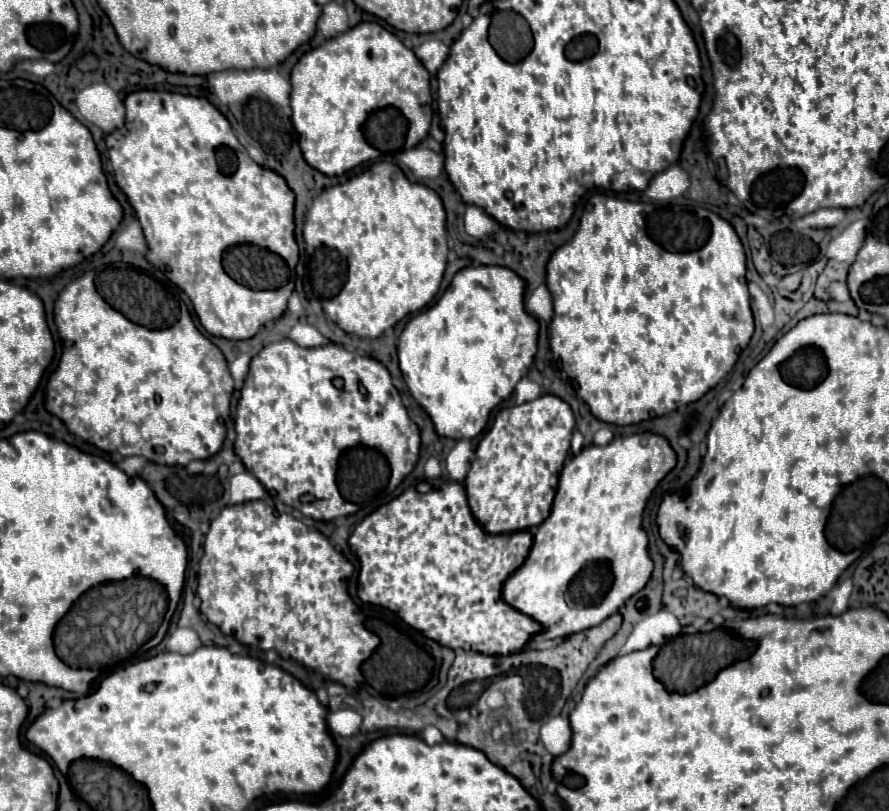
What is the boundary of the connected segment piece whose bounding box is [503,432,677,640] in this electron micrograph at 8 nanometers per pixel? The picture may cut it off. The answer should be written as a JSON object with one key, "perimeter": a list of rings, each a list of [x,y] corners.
{"perimeter":[[[653,432],[615,438],[607,446],[589,444],[565,464],[551,516],[535,532],[525,564],[503,586],[507,604],[543,624],[543,632],[535,640],[569,636],[597,626],[649,582],[653,560],[649,556],[649,536],[643,530],[643,512],[649,496],[675,464],[677,454],[669,440]]]}

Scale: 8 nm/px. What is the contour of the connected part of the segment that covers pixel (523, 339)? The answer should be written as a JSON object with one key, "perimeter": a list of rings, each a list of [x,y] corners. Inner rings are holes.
{"perimeter":[[[467,266],[463,270],[459,270],[451,282],[451,286],[445,290],[445,294],[431,306],[427,308],[425,312],[413,316],[403,334],[399,336],[399,346],[397,346],[397,352],[399,352],[399,366],[401,366],[401,372],[403,372],[403,380],[405,384],[409,386],[409,392],[413,394],[413,398],[423,406],[423,410],[431,416],[433,424],[435,424],[435,430],[439,436],[447,436],[447,438],[455,438],[455,440],[461,440],[461,438],[475,438],[477,434],[483,432],[483,428],[487,426],[487,420],[489,420],[489,412],[503,400],[503,398],[509,398],[511,392],[515,390],[515,384],[527,374],[535,354],[537,354],[537,338],[539,338],[539,322],[527,314],[525,310],[525,280],[521,276],[517,276],[513,270],[505,268],[505,266]]]}

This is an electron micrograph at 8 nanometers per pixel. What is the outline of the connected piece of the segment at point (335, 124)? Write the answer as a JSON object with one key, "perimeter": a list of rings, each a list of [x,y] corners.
{"perimeter":[[[361,22],[301,56],[291,72],[291,84],[291,120],[299,132],[301,152],[309,166],[327,176],[341,176],[361,162],[391,160],[395,154],[415,148],[427,136],[433,120],[427,68],[411,48],[375,22]]]}

